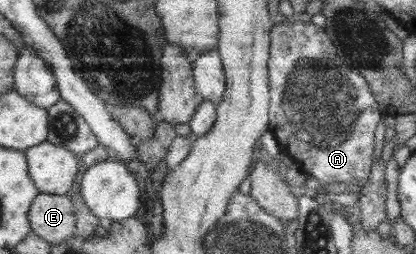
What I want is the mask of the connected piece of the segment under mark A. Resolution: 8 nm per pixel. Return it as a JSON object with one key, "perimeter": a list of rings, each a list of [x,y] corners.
{"perimeter":[[[279,19],[273,28],[272,32],[272,55],[268,63],[270,70],[270,132],[277,140],[281,151],[288,156],[295,157],[295,161],[301,165],[301,171],[303,173],[310,174],[311,177],[315,177],[322,184],[360,184],[362,187],[364,183],[370,180],[372,175],[373,166],[373,150],[375,150],[375,130],[381,122],[381,118],[384,115],[383,108],[380,106],[378,96],[372,91],[370,83],[355,70],[351,70],[349,66],[345,66],[345,60],[337,53],[336,45],[333,44],[332,38],[328,36],[324,28],[319,28],[312,22],[303,22],[293,19]]]}

